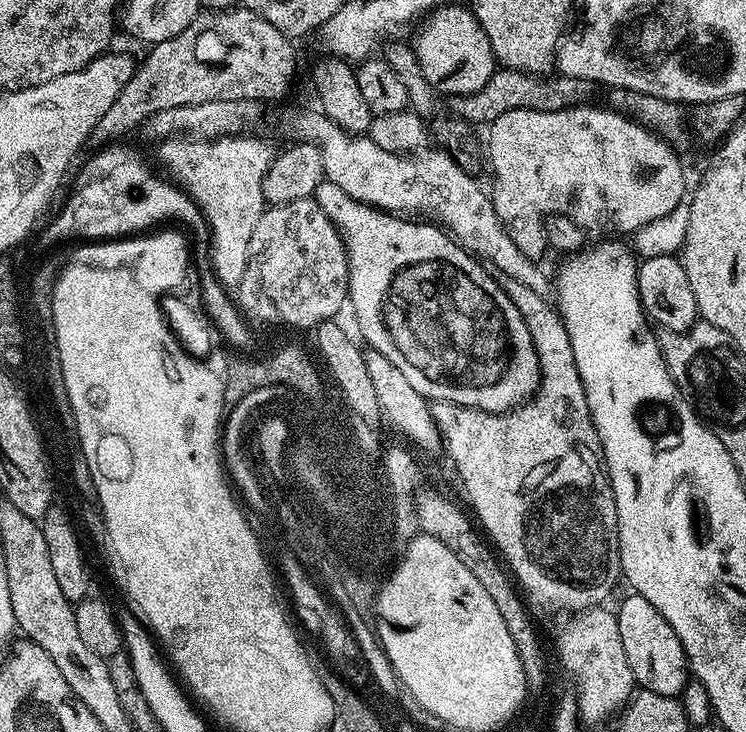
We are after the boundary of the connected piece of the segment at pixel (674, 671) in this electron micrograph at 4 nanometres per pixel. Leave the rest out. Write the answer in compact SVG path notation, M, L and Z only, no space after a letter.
M628 594L615 617L618 634L622 634L622 650L626 650L626 662L630 662L633 681L645 692L679 697L685 684L689 683L690 669L682 650L682 642L678 642L678 634L674 634L670 622L666 622L666 618L662 618L662 614L658 614L658 610L646 602L646 598L635 594Z

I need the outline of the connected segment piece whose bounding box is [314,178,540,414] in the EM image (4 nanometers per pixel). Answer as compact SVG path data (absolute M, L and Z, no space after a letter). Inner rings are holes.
M326 178L316 187L314 199L330 218L330 222L339 230L340 237L344 239L344 245L348 251L348 300L352 312L356 315L356 324L364 335L363 343L368 348L378 350L402 373L402 378L418 390L424 399L429 402L445 400L451 404L461 404L464 408L477 408L480 412L494 412L497 414L508 414L520 407L521 404L533 399L540 386L540 363L538 354L534 350L534 342L530 338L530 330L526 330L526 322L522 322L522 314L518 314L518 306L510 302L508 295L497 286L493 273L475 256L470 255L465 248L461 248L451 235L443 229L432 224L416 226L404 222L397 215L380 211L379 208L371 208L368 204L358 202L334 186Z

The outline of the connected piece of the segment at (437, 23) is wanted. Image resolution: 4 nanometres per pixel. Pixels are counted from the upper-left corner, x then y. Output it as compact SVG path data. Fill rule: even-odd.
M445 6L435 14L429 15L423 21L424 33L417 35L414 40L416 57L422 66L422 74L433 84L437 93L446 94L445 97L469 96L486 86L489 78L498 71L498 61L492 52L490 38L486 38L486 30L477 22L476 16L472 13L471 7L451 8Z

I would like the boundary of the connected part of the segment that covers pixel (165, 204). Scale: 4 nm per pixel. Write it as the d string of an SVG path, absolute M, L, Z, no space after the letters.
M117 142L99 149L85 162L80 172L80 188L73 190L64 209L49 222L48 229L40 236L41 242L56 244L59 240L72 240L75 236L104 242L121 234L140 234L155 229L160 226L155 224L163 220L177 220L185 233L203 233L206 225L200 208L184 193L183 188L160 176L155 176L148 169L139 150L131 148L128 142Z

